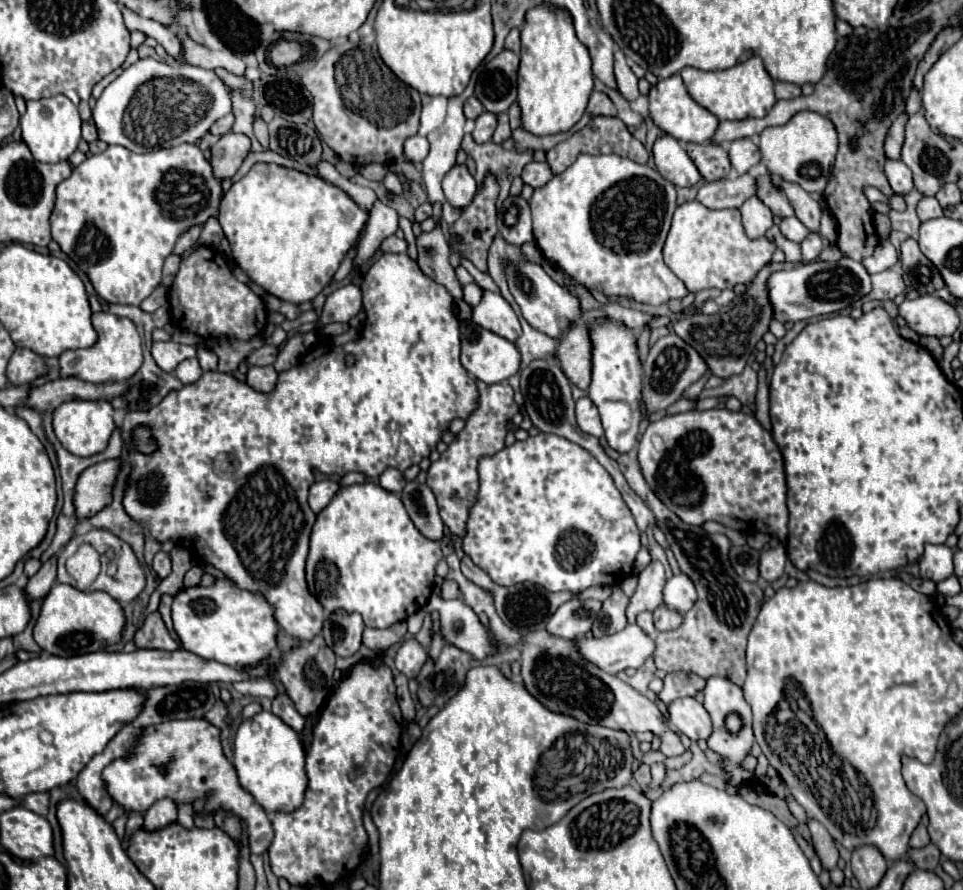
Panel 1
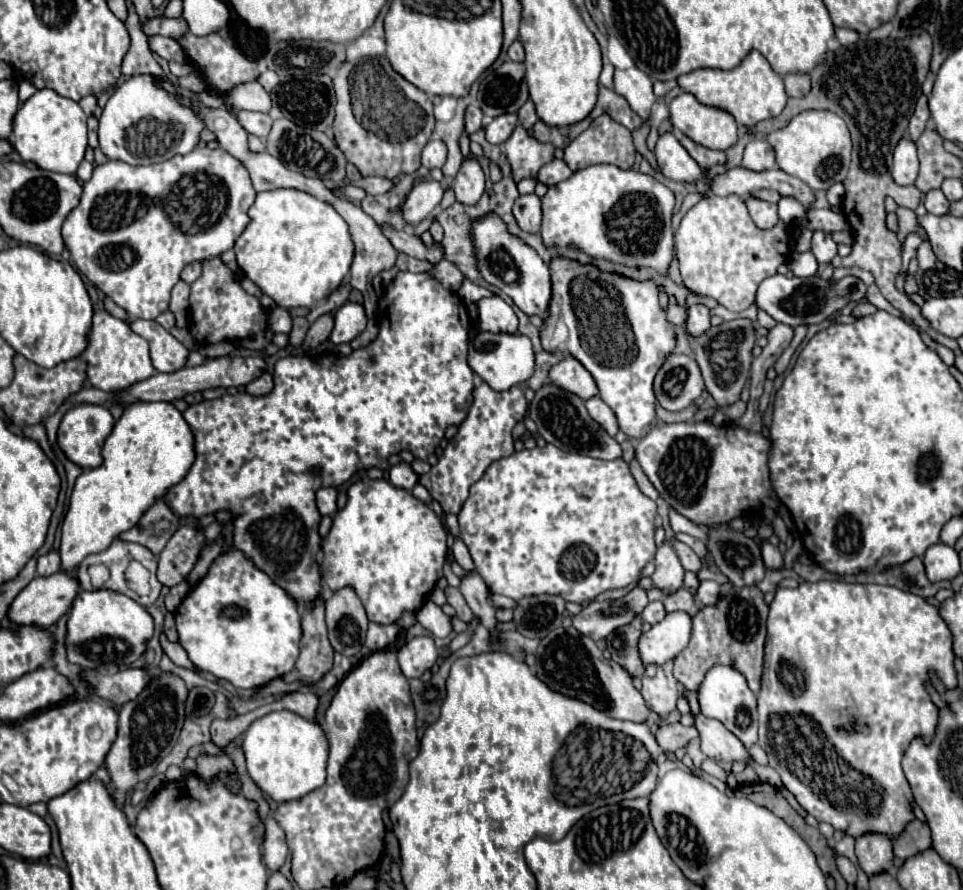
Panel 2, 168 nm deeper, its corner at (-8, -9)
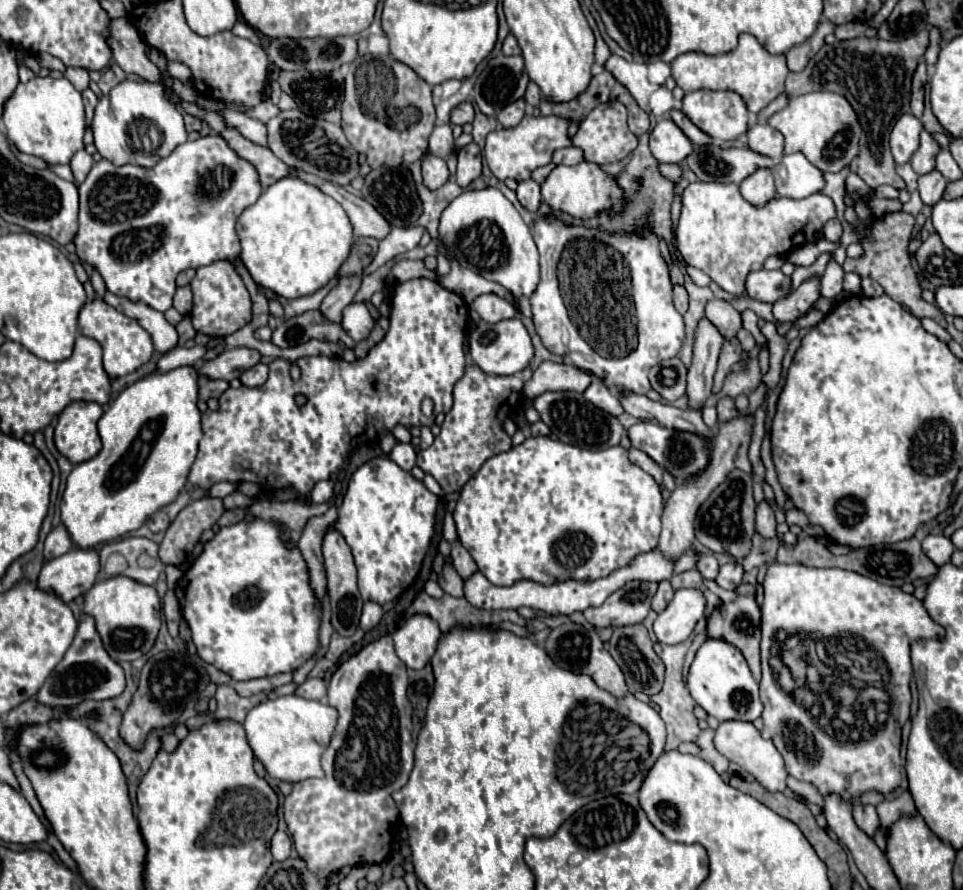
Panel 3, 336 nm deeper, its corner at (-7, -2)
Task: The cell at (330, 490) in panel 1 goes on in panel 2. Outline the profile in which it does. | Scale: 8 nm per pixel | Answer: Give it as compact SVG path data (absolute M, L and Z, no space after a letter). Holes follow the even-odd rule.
M319 489L317 491L317 509L321 515L337 513L337 491L335 489Z

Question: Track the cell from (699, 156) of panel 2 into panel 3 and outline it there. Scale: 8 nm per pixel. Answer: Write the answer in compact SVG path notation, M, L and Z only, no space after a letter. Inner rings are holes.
M680 110L672 112L672 122L686 134L686 138L694 144L694 146L702 146L702 144L712 144L712 138L708 134L704 134L700 128L696 128Z

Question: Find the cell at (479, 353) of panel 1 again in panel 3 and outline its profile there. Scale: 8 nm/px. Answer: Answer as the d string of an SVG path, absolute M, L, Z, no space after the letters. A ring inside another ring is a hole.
M518 318L502 320L502 322L496 322L496 324L478 322L478 326L468 336L468 352L470 352L470 358L486 374L494 374L494 376L512 376L516 372L522 372L534 356L530 336L528 336L524 324Z

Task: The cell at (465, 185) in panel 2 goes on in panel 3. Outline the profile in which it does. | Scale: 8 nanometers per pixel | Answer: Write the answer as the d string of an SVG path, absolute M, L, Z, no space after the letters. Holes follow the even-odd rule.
M470 142L458 154L458 170L456 170L458 186L468 188L468 184L476 180L480 172L482 172L482 152L474 142Z

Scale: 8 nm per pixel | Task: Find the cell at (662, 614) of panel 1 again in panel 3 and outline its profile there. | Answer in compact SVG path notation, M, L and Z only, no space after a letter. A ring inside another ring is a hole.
M688 570L688 572L682 572L682 574L676 574L672 576L672 588L678 590L678 588L702 588L702 576L698 570Z

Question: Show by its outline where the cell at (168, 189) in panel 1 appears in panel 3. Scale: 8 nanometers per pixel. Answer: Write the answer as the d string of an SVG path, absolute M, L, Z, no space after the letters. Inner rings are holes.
M208 136L180 144L152 168L136 164L116 166L102 158L92 166L88 178L78 186L78 192L80 214L78 232L74 236L78 258L102 274L112 294L144 302L146 306L164 312L172 306L178 272L186 268L196 270L214 260L238 258L240 240L236 234L236 220L258 200L262 188L258 190L258 174L250 162L238 158L220 136Z

